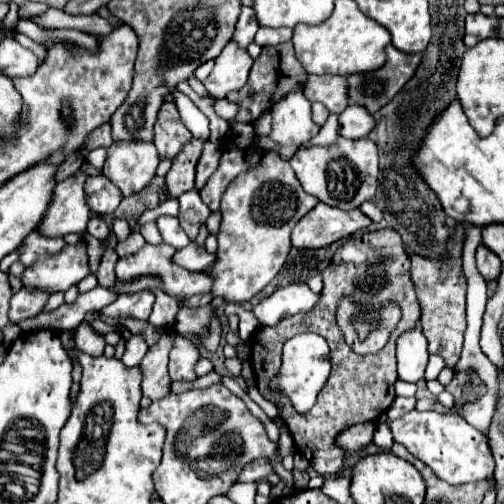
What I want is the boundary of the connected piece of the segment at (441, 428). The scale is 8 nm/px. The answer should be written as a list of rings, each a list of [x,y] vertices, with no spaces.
[[[411,411],[395,421],[391,421],[393,439],[407,447],[411,455],[421,459],[425,465],[433,469],[433,473],[451,483],[451,485],[463,485],[473,483],[481,479],[489,479],[495,473],[495,463],[491,449],[487,445],[487,437],[469,425],[463,417],[455,413],[435,413],[435,411]]]

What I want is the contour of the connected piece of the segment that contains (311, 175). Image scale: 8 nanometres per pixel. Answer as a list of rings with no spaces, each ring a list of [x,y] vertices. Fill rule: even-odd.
[[[339,137],[337,145],[331,147],[309,147],[299,149],[295,157],[289,161],[303,189],[315,195],[319,201],[339,207],[339,209],[355,209],[363,201],[371,199],[377,189],[377,147],[371,139],[343,139]]]

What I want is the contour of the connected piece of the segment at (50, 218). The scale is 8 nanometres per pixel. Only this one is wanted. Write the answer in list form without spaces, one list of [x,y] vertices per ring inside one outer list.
[[[77,171],[69,179],[57,183],[53,189],[53,199],[37,227],[39,235],[47,239],[65,237],[69,233],[85,233],[91,211],[85,203],[83,183],[87,175]]]

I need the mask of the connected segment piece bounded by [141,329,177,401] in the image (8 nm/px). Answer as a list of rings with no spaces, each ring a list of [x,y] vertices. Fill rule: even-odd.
[[[163,331],[159,341],[147,351],[143,357],[141,369],[143,369],[143,395],[151,401],[161,399],[163,395],[171,393],[171,379],[167,375],[167,355],[173,343],[175,331]]]

